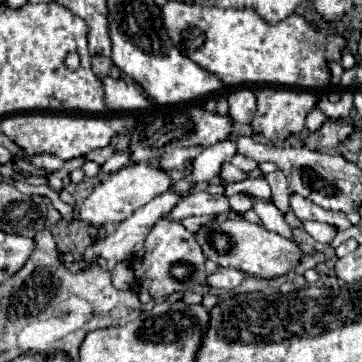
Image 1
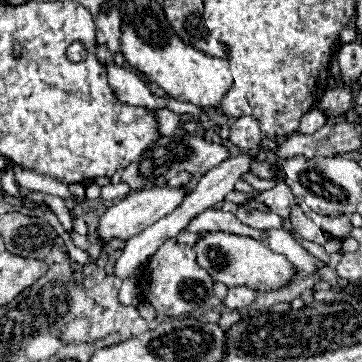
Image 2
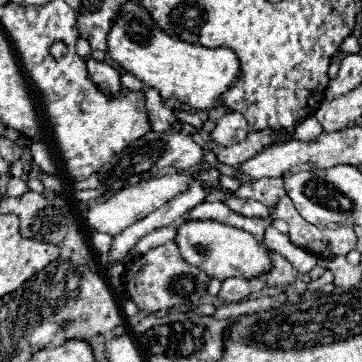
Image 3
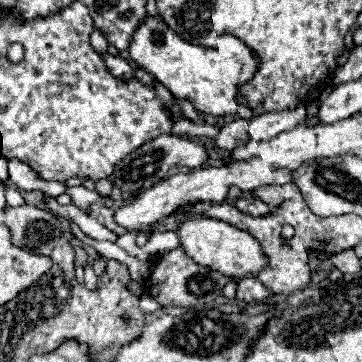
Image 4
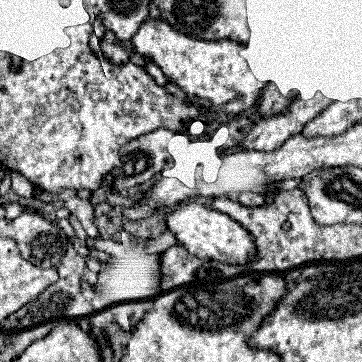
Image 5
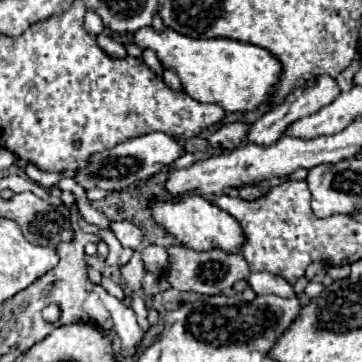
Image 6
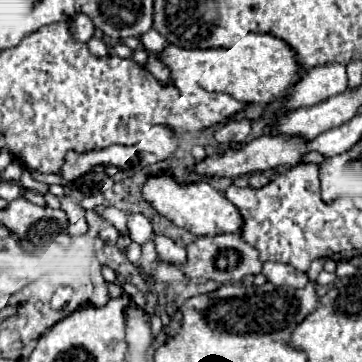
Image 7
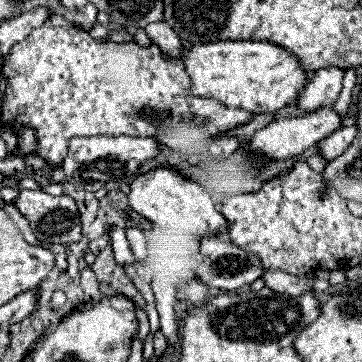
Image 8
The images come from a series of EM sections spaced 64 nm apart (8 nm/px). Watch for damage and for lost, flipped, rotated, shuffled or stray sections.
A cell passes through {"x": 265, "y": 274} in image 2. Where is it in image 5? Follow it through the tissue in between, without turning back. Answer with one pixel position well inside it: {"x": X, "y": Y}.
{"x": 206, "y": 234}

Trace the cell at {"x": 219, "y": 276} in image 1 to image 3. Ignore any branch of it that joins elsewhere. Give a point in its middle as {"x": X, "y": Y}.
{"x": 233, "y": 289}

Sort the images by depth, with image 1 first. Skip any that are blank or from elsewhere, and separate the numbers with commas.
1, 2, 3, 4, 5, 6, 7, 8

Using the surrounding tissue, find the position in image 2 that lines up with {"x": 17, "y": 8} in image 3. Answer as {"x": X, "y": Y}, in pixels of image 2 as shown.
{"x": 35, "y": 10}

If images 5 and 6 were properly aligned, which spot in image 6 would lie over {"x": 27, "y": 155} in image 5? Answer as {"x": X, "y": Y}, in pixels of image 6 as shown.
{"x": 24, "y": 139}

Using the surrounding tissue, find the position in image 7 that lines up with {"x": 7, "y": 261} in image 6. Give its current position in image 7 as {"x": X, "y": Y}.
{"x": 0, "y": 270}

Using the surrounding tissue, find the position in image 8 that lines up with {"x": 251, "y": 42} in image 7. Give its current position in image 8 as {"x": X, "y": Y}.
{"x": 244, "y": 51}

